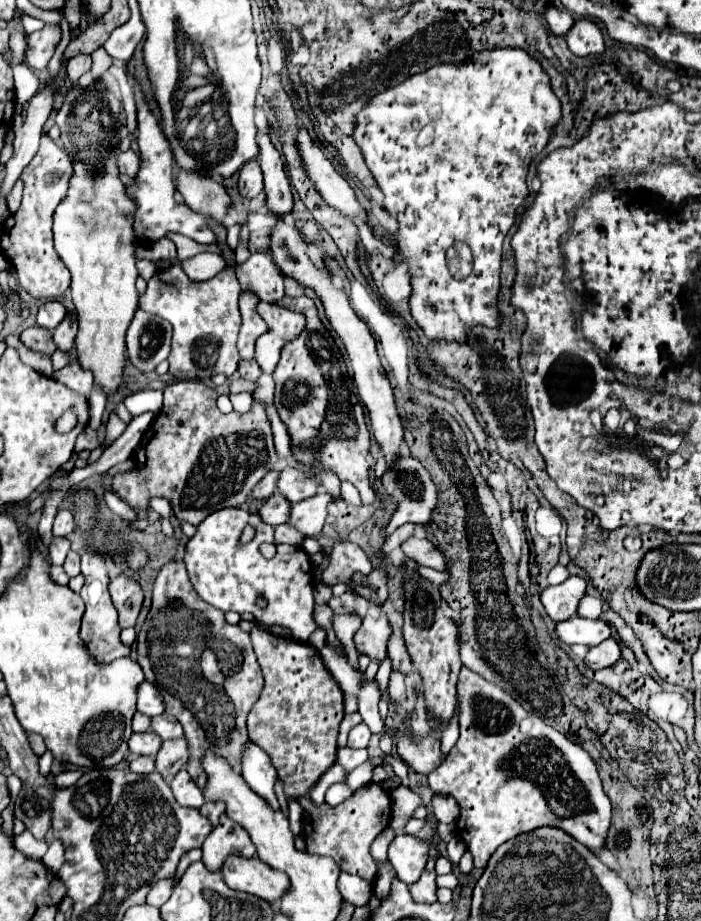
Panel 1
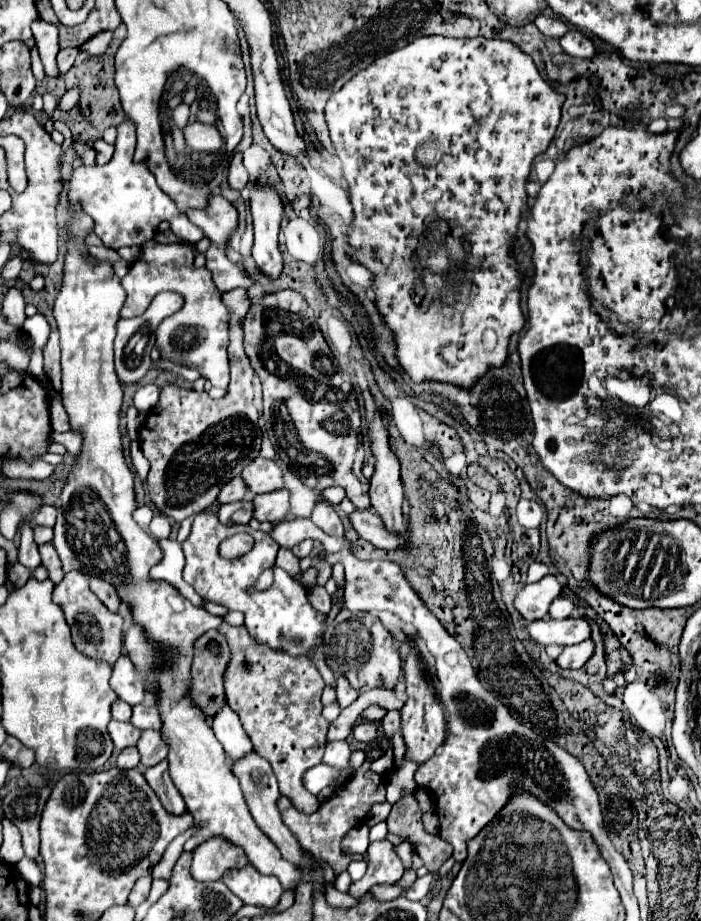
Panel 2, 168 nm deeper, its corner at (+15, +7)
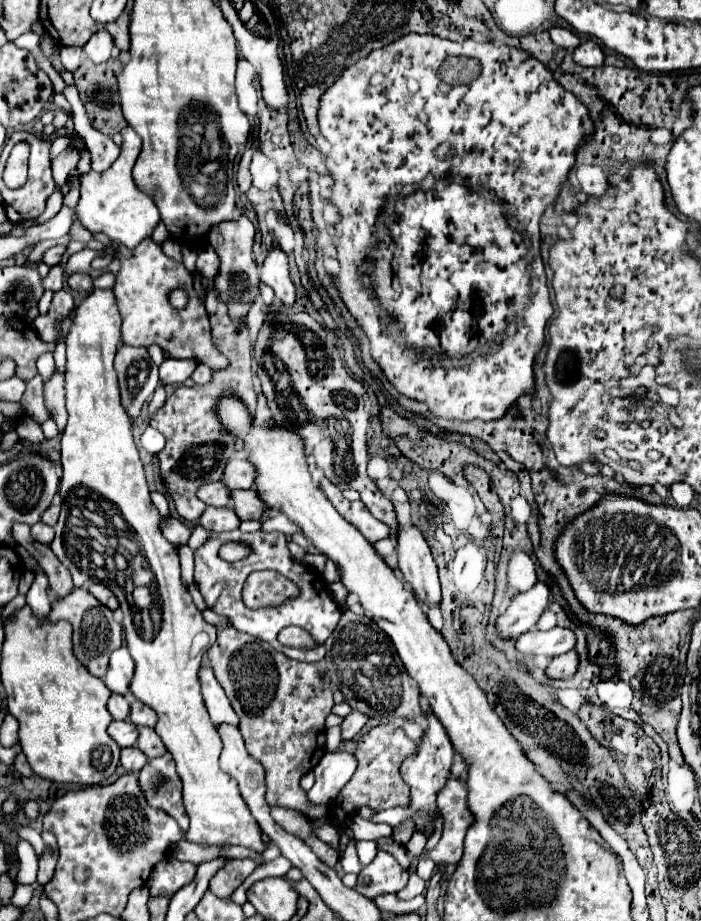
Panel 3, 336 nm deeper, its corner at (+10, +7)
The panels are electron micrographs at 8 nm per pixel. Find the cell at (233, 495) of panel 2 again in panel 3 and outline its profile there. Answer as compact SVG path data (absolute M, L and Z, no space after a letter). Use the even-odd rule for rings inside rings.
M212 482L212 484L204 484L198 490L198 498L202 502L206 502L208 506L218 506L224 508L230 504L230 490L226 490L226 484L220 482Z

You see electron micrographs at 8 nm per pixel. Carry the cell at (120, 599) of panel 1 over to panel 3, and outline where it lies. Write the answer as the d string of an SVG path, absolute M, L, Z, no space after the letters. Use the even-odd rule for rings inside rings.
M90 584L90 588L88 588L104 606L108 606L110 610L116 610L118 608L118 600L116 600L116 596L104 586L104 584Z

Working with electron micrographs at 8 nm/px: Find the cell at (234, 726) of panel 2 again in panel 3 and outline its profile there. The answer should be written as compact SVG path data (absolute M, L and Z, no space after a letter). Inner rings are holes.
M202 666L200 668L200 684L202 684L202 696L208 708L208 714L212 718L212 724L218 728L220 724L240 724L238 714L234 712L234 708L230 708L230 702L222 690L222 686L218 684L218 680L214 678L214 672L210 666Z

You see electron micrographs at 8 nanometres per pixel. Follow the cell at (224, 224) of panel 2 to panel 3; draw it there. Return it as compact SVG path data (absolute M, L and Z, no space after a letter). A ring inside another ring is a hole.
M240 216L240 220L220 222L214 228L210 228L208 244L220 256L220 274L216 276L214 286L218 288L220 298L228 304L230 316L234 316L234 320L240 320L242 316L246 316L248 306L258 296L258 274L252 258L252 242L254 242L254 226L246 216Z

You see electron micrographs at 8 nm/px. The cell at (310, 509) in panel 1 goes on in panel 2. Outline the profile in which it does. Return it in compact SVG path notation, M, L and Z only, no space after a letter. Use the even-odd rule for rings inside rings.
M277 490L267 494L257 494L253 500L253 518L259 522L277 524L287 518L289 512L289 490Z

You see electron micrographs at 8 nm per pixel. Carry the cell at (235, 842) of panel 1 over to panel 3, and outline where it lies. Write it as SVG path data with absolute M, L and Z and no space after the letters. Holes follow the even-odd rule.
M228 858L226 864L212 876L210 890L218 898L230 898L230 894L254 872L256 866L258 864L252 858Z

